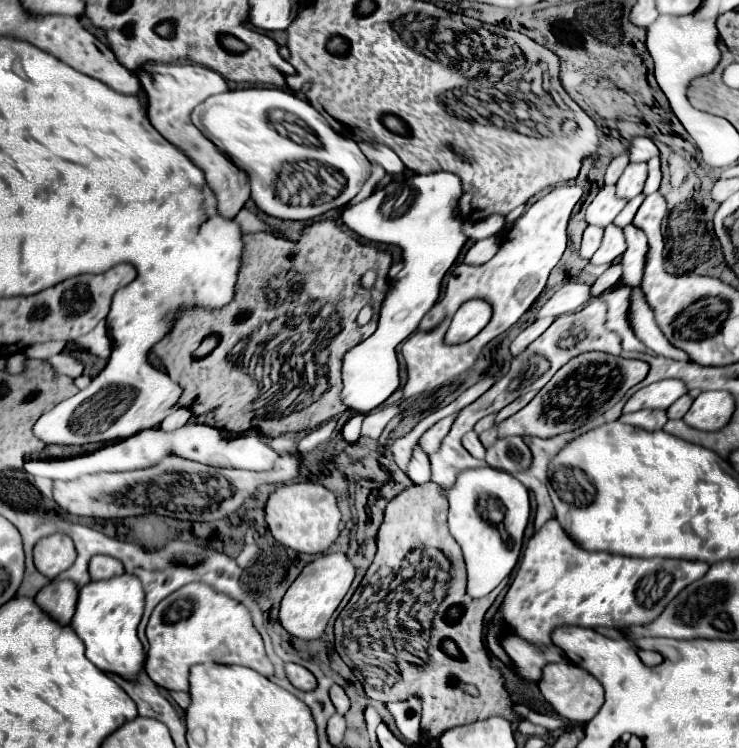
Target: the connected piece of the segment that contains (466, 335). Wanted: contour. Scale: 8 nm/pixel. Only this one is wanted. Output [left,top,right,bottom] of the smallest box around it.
[445,299,493,345]

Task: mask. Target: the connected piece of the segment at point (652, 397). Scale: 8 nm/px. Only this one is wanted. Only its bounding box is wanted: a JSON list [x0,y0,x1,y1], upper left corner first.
[623,379,687,413]

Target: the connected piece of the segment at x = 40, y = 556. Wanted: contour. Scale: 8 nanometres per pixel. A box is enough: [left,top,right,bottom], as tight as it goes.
[33,533,77,579]

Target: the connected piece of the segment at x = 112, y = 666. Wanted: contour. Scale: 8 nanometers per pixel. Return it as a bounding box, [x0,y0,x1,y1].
[73,575,145,681]

